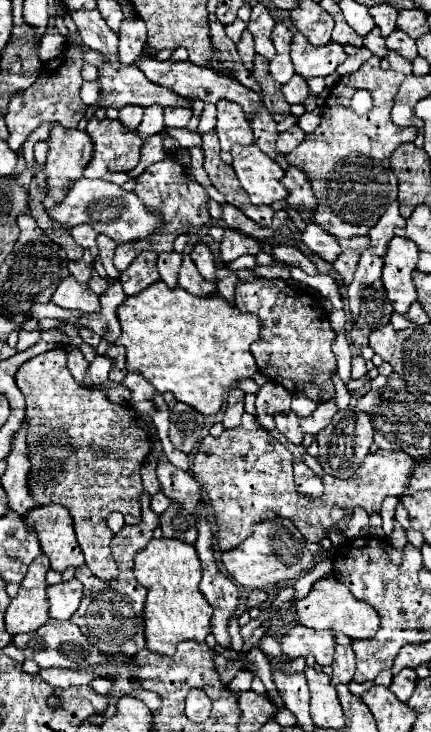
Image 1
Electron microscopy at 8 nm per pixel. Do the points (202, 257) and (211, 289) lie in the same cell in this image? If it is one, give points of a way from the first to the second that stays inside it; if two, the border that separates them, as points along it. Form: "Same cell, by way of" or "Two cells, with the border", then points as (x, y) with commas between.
Two cells, with the border (190, 255), (199, 274), (205, 280), (216, 281)

